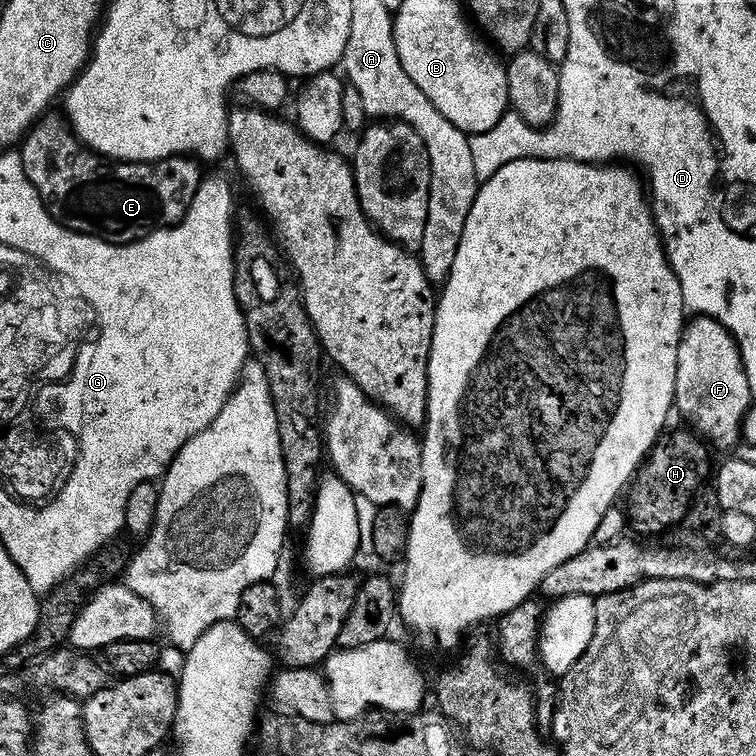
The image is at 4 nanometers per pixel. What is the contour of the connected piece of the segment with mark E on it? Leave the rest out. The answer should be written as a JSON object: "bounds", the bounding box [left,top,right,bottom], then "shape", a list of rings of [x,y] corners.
{"bounds":[18,114,202,242],"shape":[[[48,114],[35,126],[28,129],[19,141],[18,151],[22,170],[26,178],[38,190],[46,210],[52,217],[71,232],[86,229],[89,236],[99,236],[105,240],[131,242],[157,228],[171,226],[183,220],[194,194],[200,188],[202,179],[201,165],[193,157],[167,156],[165,160],[141,162],[122,160],[115,165],[112,176],[108,176],[109,161],[99,154],[88,154],[84,164],[80,164],[82,145],[75,132],[66,123],[63,115]]]}

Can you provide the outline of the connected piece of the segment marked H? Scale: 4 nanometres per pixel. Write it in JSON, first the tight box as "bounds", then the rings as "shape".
{"bounds":[626,431,714,536],"shape":[[[665,431],[644,457],[630,488],[632,497],[626,505],[627,523],[631,530],[633,528],[644,536],[652,536],[655,532],[664,532],[682,523],[689,515],[694,497],[701,491],[705,483],[703,480],[707,476],[709,479],[714,464],[708,461],[709,445],[695,431],[687,431]]]}

